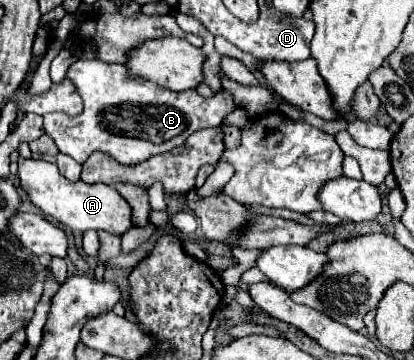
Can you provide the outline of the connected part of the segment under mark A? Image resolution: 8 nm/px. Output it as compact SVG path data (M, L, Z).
M19 158L19 180L21 188L29 194L31 202L45 212L45 216L69 226L71 230L105 230L115 236L123 236L131 228L131 206L121 198L121 194L107 184L87 184L87 182L67 182L55 164L45 160L25 160Z

